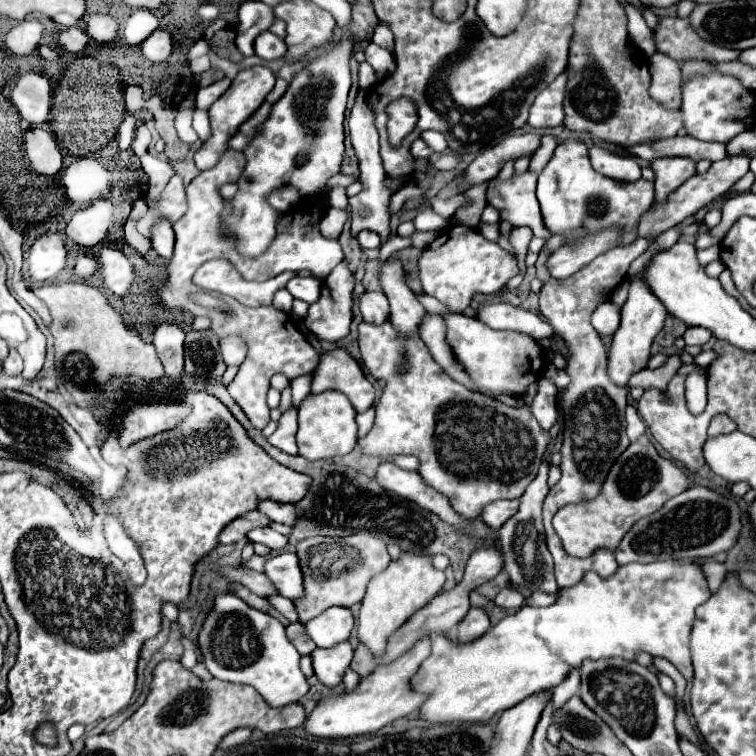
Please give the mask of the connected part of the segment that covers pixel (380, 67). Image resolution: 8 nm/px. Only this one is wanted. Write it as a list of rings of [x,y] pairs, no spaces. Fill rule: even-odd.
[[[369,41],[369,45],[365,47],[365,59],[375,69],[375,73],[379,73],[383,77],[387,77],[387,75],[391,75],[395,71],[393,55],[387,49],[375,45],[373,41]]]

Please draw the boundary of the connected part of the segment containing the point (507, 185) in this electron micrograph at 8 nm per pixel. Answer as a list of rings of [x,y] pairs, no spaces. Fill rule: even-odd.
[[[533,171],[513,175],[505,181],[491,179],[487,185],[487,203],[499,211],[501,221],[509,221],[513,227],[527,225],[537,237],[549,239],[551,233],[541,219],[539,201],[535,197],[535,183],[537,173]],[[517,195],[525,197],[517,199]]]

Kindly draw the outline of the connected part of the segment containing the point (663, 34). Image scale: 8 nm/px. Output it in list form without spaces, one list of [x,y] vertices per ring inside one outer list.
[[[659,17],[657,29],[653,29],[653,41],[657,51],[665,53],[667,57],[673,57],[675,61],[689,61],[689,59],[705,59],[705,61],[737,61],[741,51],[735,49],[725,49],[719,45],[709,45],[709,41],[697,37],[697,31],[693,29],[693,25],[689,25],[689,17],[687,19],[679,19],[679,17]]]

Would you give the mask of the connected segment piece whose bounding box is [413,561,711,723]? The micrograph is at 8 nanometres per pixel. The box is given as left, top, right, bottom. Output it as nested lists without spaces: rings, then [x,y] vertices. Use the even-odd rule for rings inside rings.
[[[655,561],[649,565],[631,563],[621,565],[613,577],[597,577],[597,573],[585,573],[585,577],[569,587],[561,589],[555,603],[549,607],[521,607],[519,611],[501,619],[483,637],[473,643],[453,643],[441,635],[433,637],[433,653],[425,659],[413,677],[413,687],[427,693],[421,719],[431,723],[487,723],[495,713],[515,707],[519,701],[541,693],[553,691],[573,669],[579,669],[585,659],[609,659],[621,657],[635,661],[637,653],[645,651],[653,657],[671,661],[685,679],[693,679],[693,665],[689,653],[689,635],[695,621],[695,609],[711,597],[705,575],[693,561]]]

